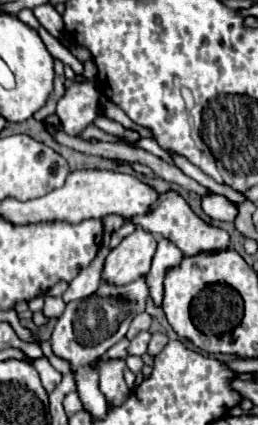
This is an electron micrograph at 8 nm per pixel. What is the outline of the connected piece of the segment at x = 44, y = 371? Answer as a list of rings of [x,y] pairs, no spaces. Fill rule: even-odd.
[[[46,357],[36,359],[36,361],[34,361],[34,369],[40,373],[40,379],[42,379],[42,385],[44,385],[46,393],[52,393],[54,387],[60,383],[62,375],[60,375],[60,373],[58,373],[50,363],[48,363]]]

